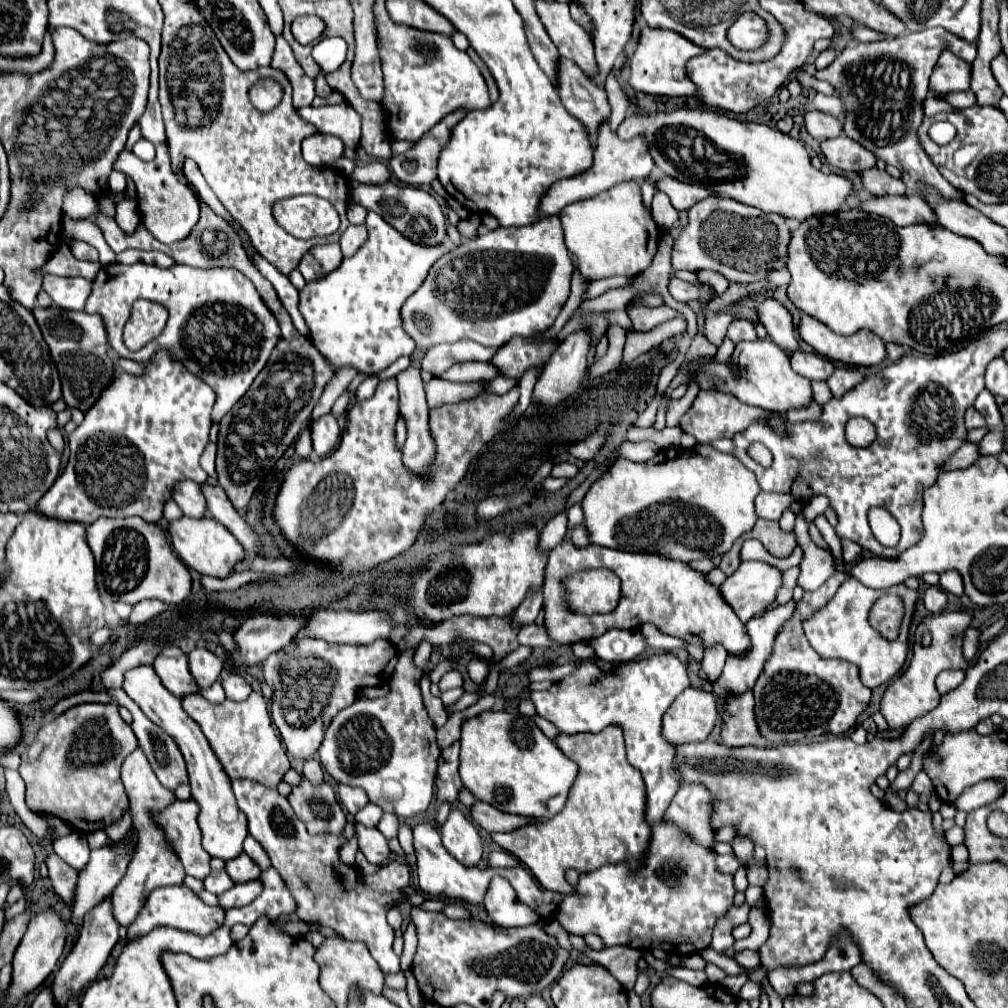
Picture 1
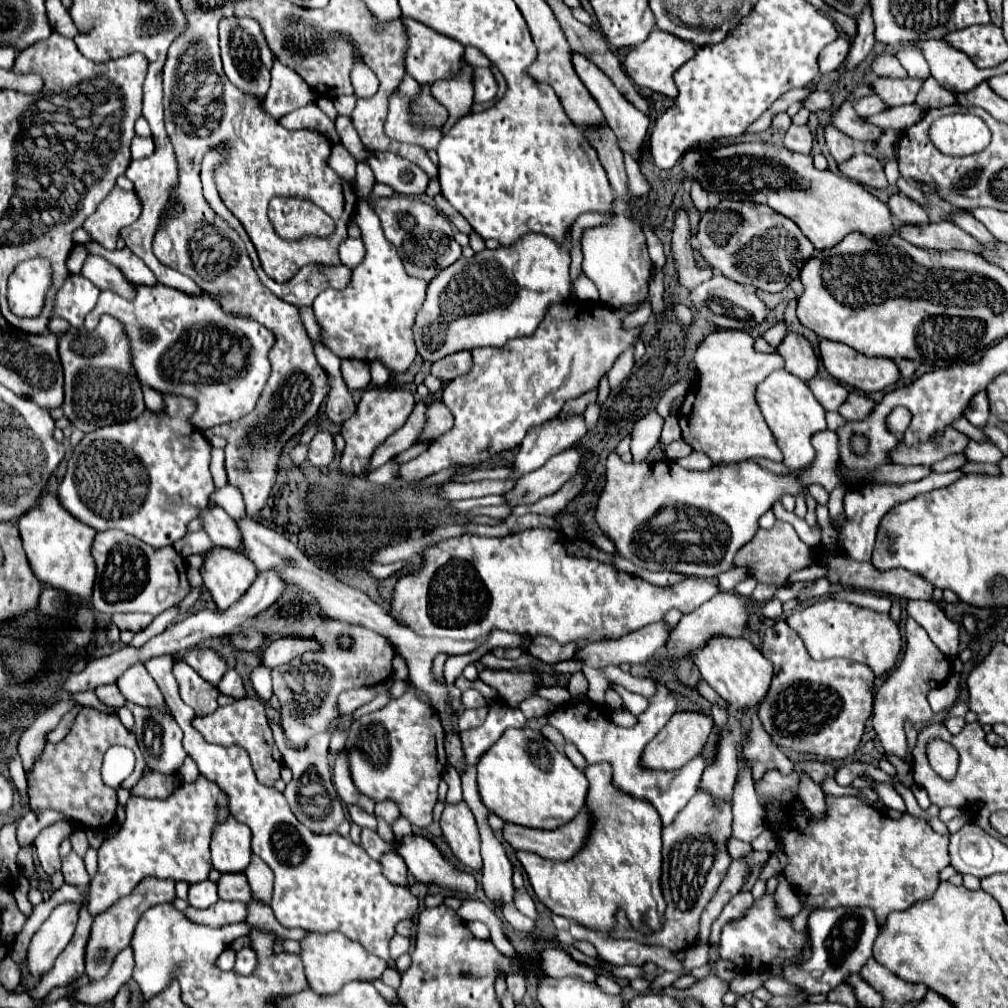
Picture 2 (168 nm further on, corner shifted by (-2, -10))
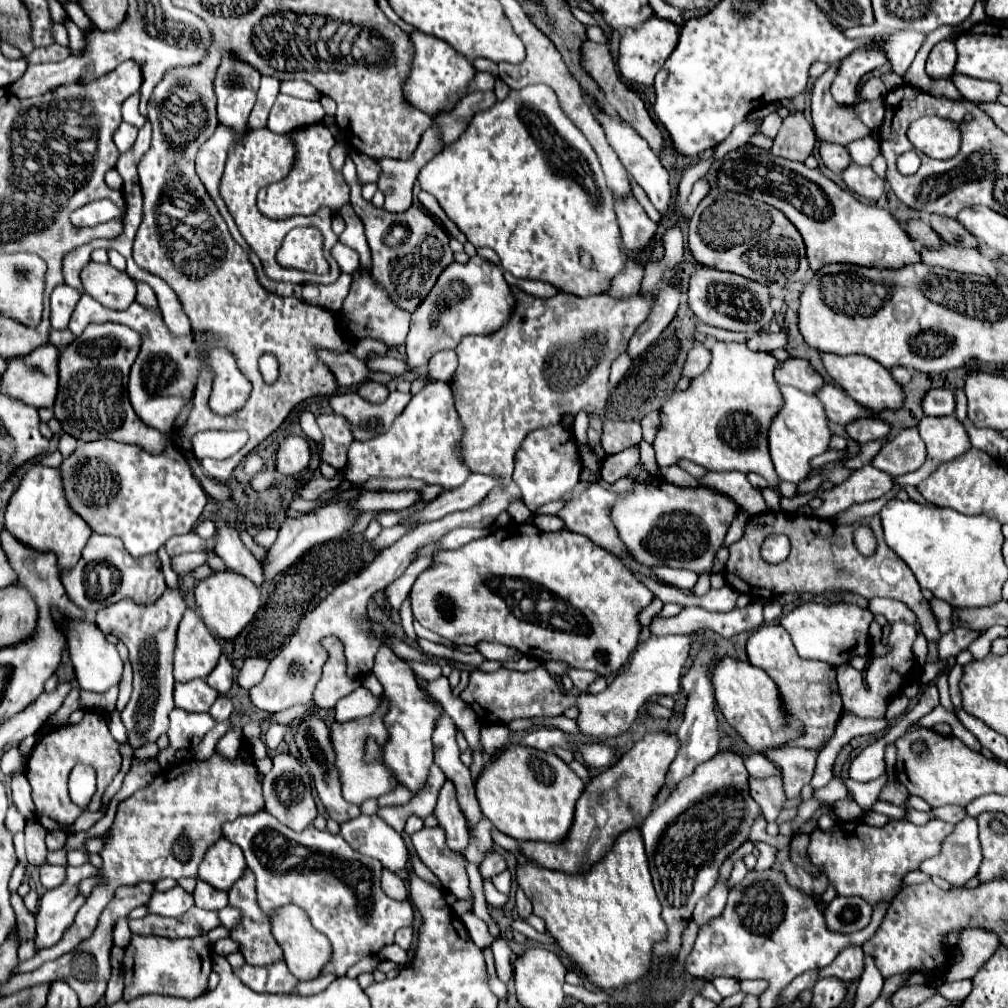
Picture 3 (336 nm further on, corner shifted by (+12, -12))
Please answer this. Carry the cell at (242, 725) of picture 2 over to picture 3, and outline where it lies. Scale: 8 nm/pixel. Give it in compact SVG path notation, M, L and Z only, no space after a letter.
M173 709L169 713L169 747L159 750L157 761L162 769L175 762L177 749L193 749L205 737L209 729L213 729L215 721L209 713L187 713L181 709Z

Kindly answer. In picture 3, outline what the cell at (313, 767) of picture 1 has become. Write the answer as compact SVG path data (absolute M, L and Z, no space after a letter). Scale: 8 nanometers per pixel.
M359 687L335 705L335 719L339 723L345 723L351 719L371 715L377 709L377 705L379 705L379 699L375 695L371 695L365 687Z

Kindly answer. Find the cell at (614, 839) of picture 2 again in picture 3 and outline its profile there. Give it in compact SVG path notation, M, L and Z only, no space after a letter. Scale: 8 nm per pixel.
M639 829L621 833L613 851L585 875L561 875L527 863L517 867L517 883L531 897L533 913L545 921L547 933L593 985L625 989L651 973L653 945L667 939L667 925L661 919Z

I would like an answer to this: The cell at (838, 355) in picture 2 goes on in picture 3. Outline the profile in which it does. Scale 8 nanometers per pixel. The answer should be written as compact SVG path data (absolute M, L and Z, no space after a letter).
M825 353L823 355L823 363L825 363L825 369L829 371L829 375L859 403L863 403L865 407L873 409L873 411L897 411L903 407L903 401L905 401L905 395L903 395L903 389L901 385L893 379L893 375L889 373L889 369L885 369L883 365L879 365L877 361L865 357L865 355L831 355L831 353Z

